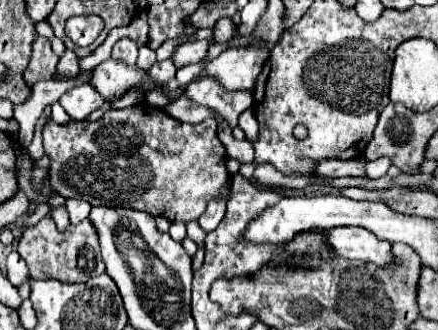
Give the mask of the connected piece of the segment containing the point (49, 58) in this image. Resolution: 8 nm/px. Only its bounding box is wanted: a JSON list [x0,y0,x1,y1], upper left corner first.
[25,38,59,86]

